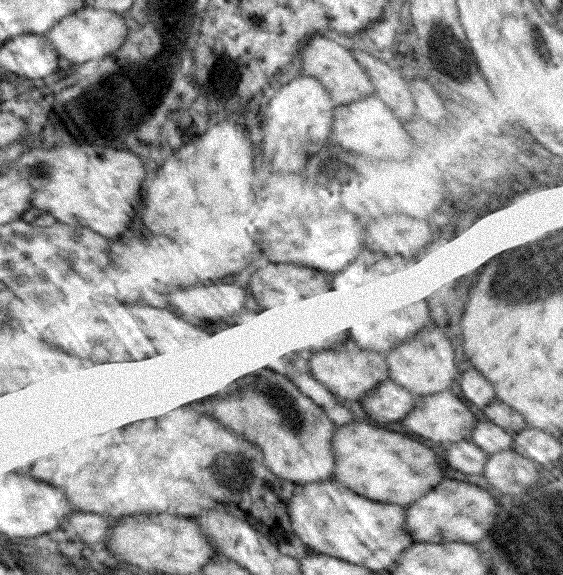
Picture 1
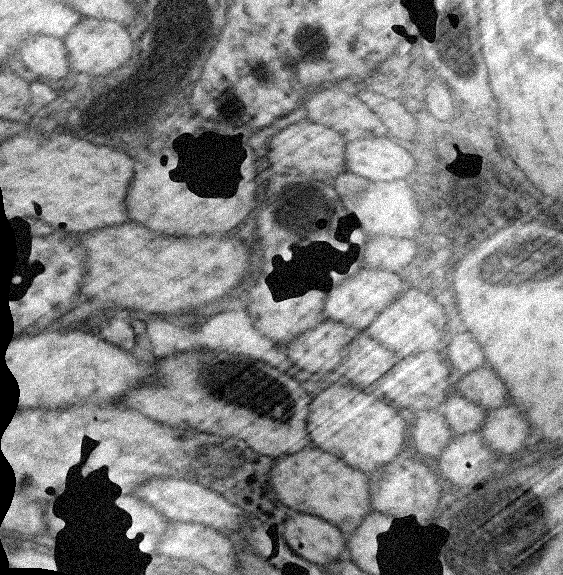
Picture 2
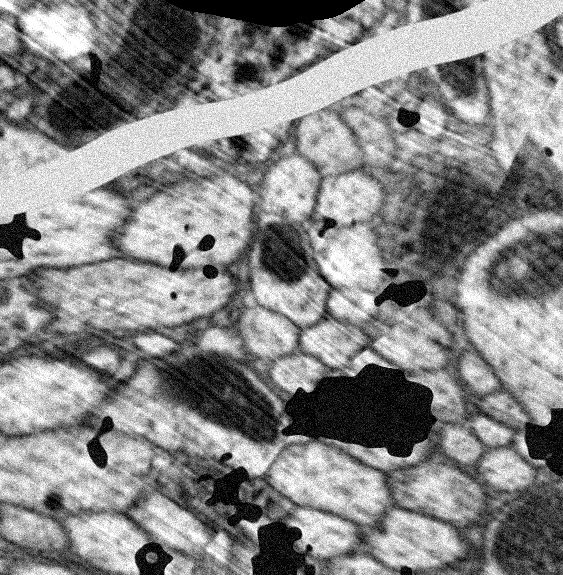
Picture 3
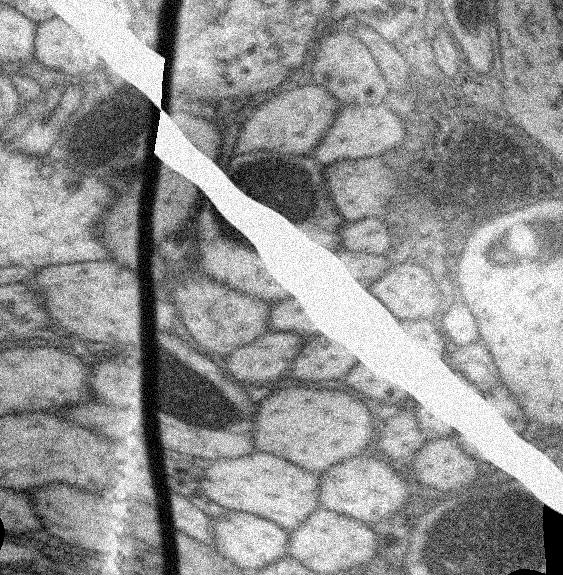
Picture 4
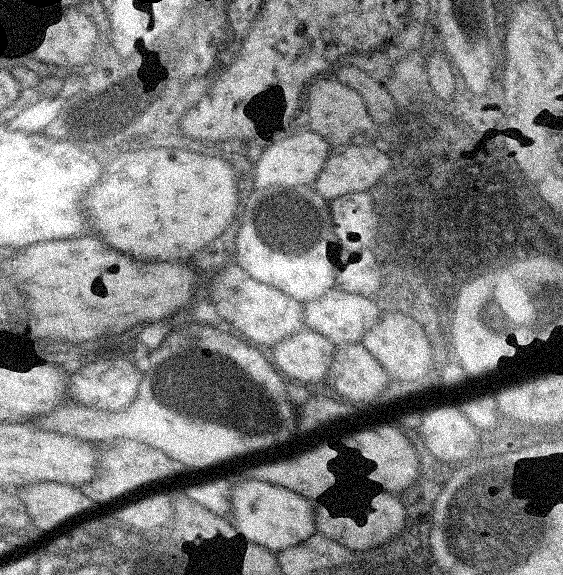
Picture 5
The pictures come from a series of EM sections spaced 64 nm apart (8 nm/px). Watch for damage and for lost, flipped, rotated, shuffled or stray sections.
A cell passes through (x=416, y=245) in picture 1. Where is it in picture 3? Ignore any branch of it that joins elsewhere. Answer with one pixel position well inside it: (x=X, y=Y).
(x=348, y=306)

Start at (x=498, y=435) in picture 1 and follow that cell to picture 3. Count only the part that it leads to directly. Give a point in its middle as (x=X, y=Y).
(x=495, y=435)

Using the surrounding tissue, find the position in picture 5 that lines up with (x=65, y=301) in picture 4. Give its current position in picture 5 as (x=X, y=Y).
(x=55, y=292)

